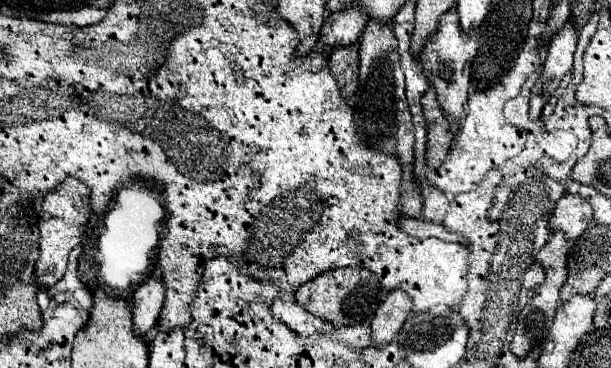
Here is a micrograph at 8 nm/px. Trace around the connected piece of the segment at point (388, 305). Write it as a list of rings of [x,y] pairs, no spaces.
[[[394,289],[386,295],[386,299],[376,309],[376,317],[372,321],[372,331],[374,331],[372,339],[376,347],[382,347],[394,339],[394,335],[400,331],[410,311],[412,311],[412,301],[408,293]]]

